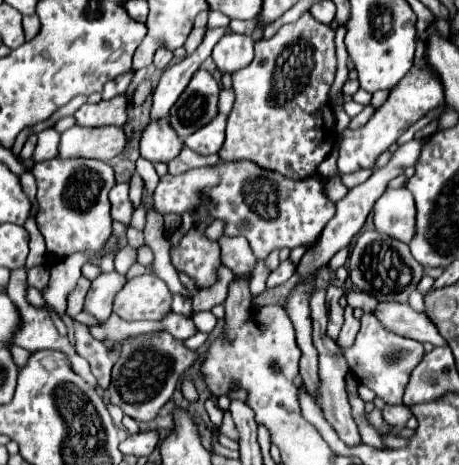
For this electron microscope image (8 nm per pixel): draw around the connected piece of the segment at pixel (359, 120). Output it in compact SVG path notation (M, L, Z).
M364 106L364 110L362 110L358 116L352 118L350 128L360 128L360 126L364 126L364 124L372 118L372 114L374 114L374 106Z

